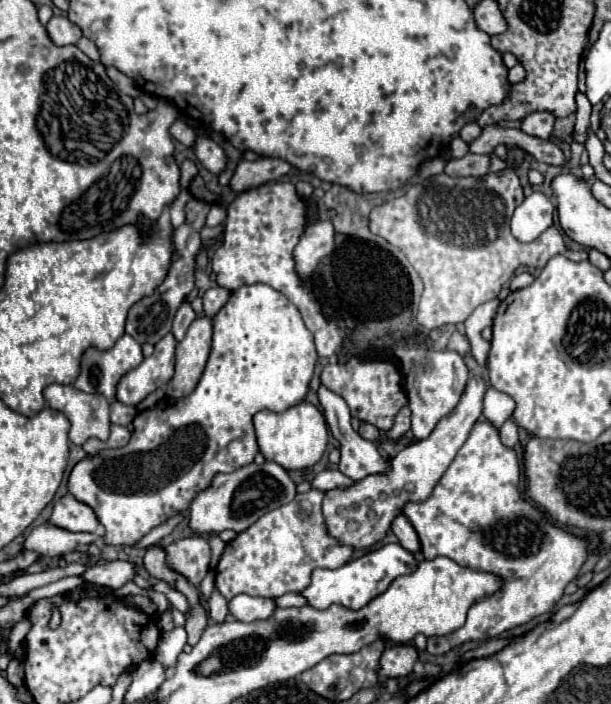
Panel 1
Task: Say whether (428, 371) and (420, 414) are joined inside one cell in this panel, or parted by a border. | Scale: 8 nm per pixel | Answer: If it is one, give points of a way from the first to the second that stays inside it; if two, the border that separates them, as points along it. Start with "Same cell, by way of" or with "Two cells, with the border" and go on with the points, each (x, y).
Same cell, by way of (413, 391)

